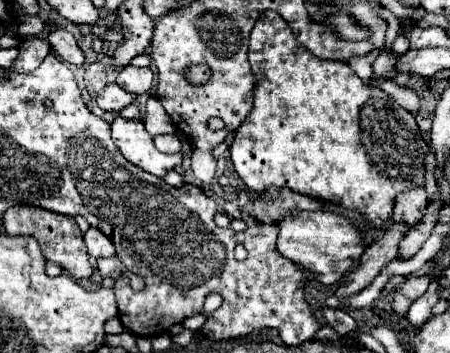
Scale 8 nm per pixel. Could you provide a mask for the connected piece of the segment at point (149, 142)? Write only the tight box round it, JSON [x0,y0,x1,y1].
[112,116,182,178]

